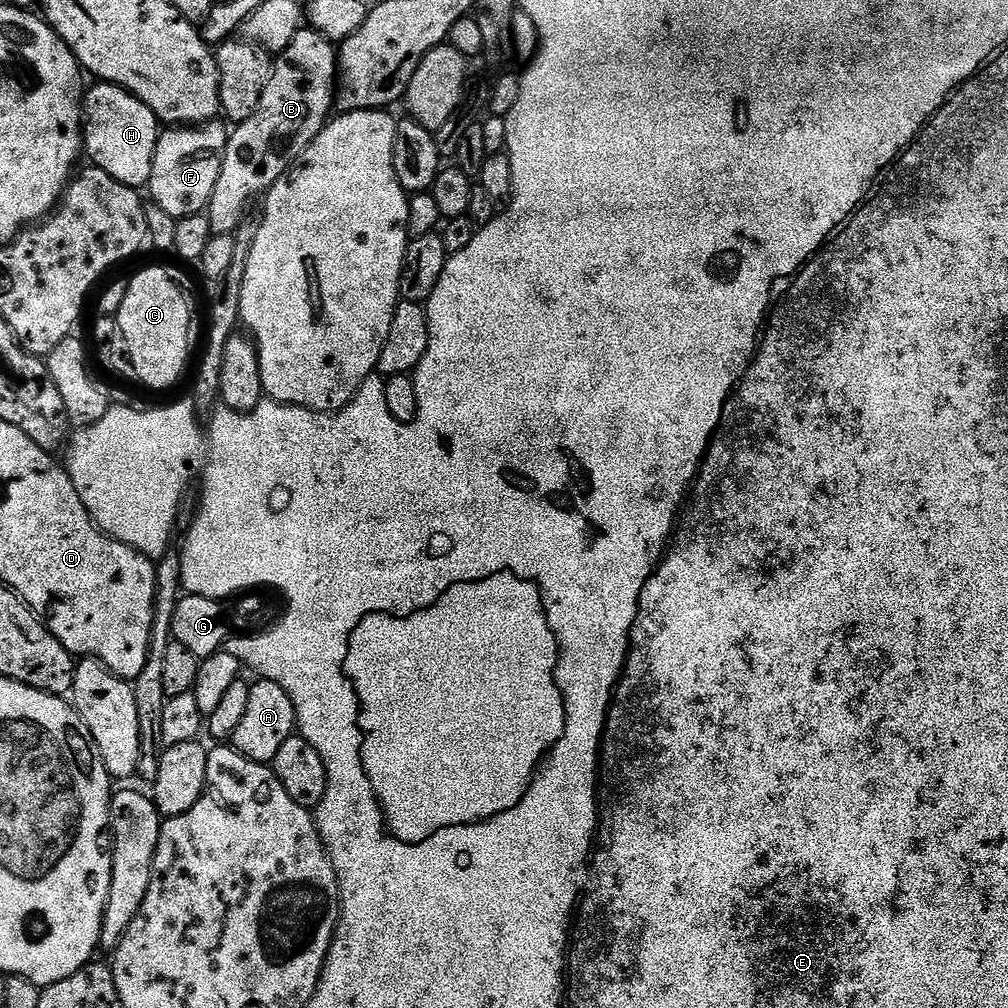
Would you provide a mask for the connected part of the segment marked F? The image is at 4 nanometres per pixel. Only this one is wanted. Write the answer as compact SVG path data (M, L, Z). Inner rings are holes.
M220 122L172 126L160 133L146 192L151 203L162 206L162 210L176 221L204 212L208 207L222 170L222 158L230 135L229 129L223 126Z

